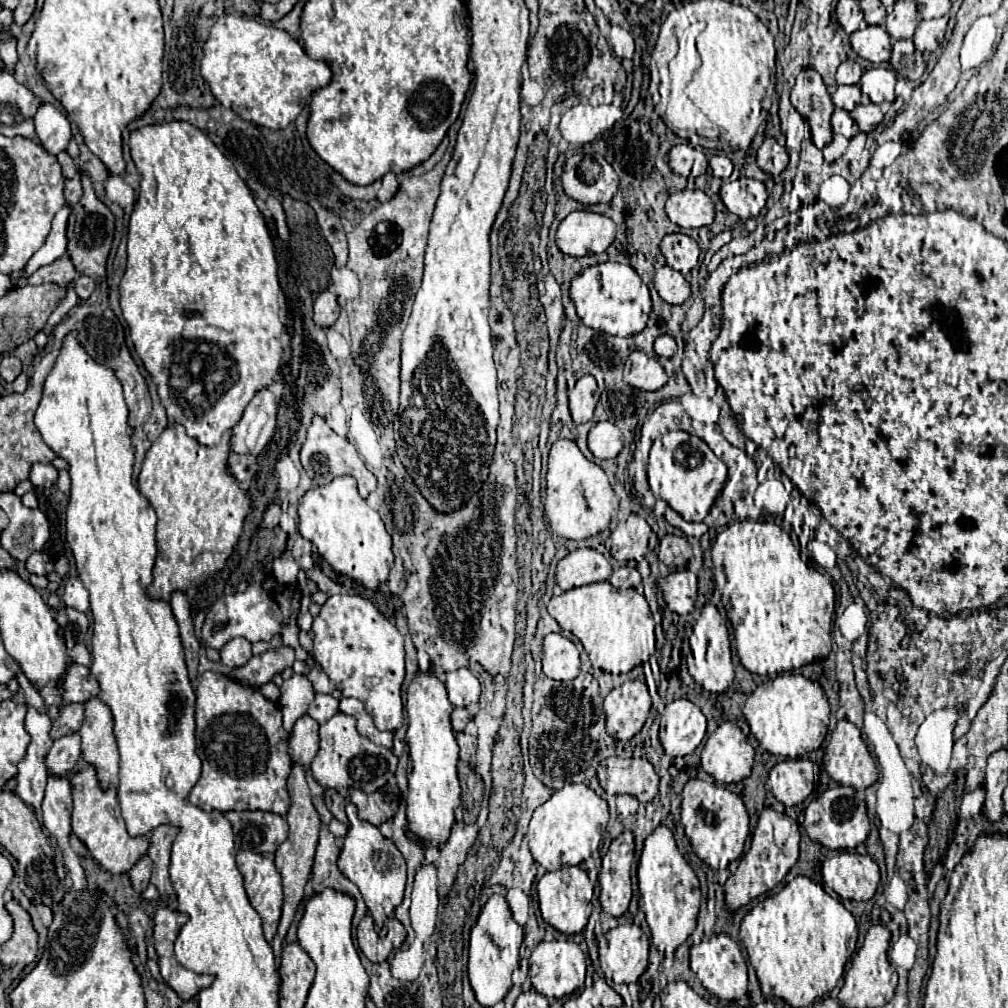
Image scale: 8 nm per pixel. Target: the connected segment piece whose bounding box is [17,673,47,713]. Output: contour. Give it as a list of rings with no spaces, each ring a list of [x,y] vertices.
[[[19,673],[17,675],[17,681],[19,681],[19,685],[21,685],[21,689],[23,689],[23,693],[25,693],[25,701],[27,701],[27,705],[31,705],[31,707],[39,707],[39,711],[47,711],[45,709],[45,703],[43,703],[43,699],[39,697],[39,693],[31,687],[31,683],[25,679],[25,675],[23,673]]]

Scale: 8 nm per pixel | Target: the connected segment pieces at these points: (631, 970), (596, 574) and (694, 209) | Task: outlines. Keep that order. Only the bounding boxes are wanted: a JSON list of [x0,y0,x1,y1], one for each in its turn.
[[599,925,649,983],[555,549,611,591],[665,189,715,229]]

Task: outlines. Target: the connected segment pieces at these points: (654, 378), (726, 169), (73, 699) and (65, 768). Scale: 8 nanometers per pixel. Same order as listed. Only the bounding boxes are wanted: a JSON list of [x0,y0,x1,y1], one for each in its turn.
[[623,351,667,391],[709,153,733,179],[63,663,99,703],[45,733,81,777]]

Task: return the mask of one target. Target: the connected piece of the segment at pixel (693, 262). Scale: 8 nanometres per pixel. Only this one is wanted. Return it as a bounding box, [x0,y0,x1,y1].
[659,233,699,275]

